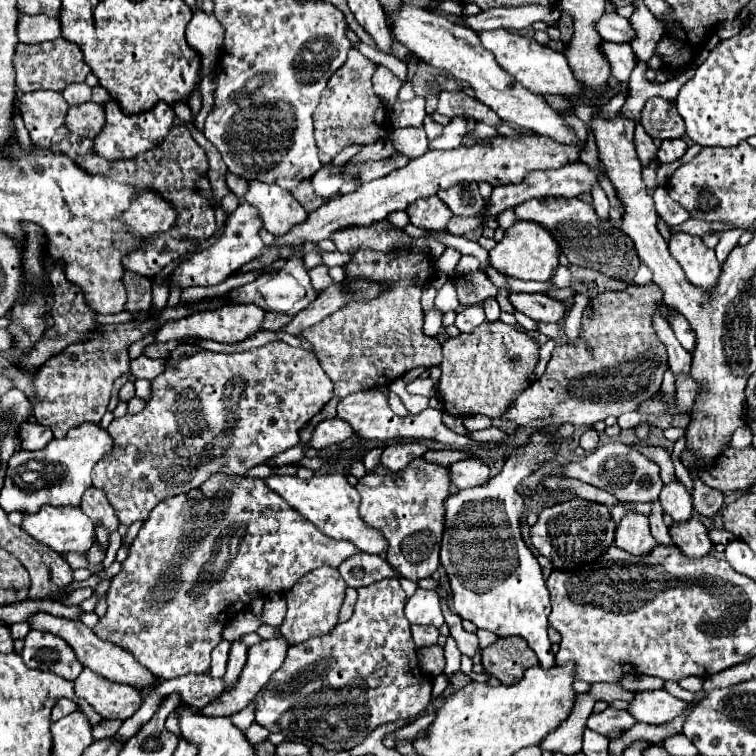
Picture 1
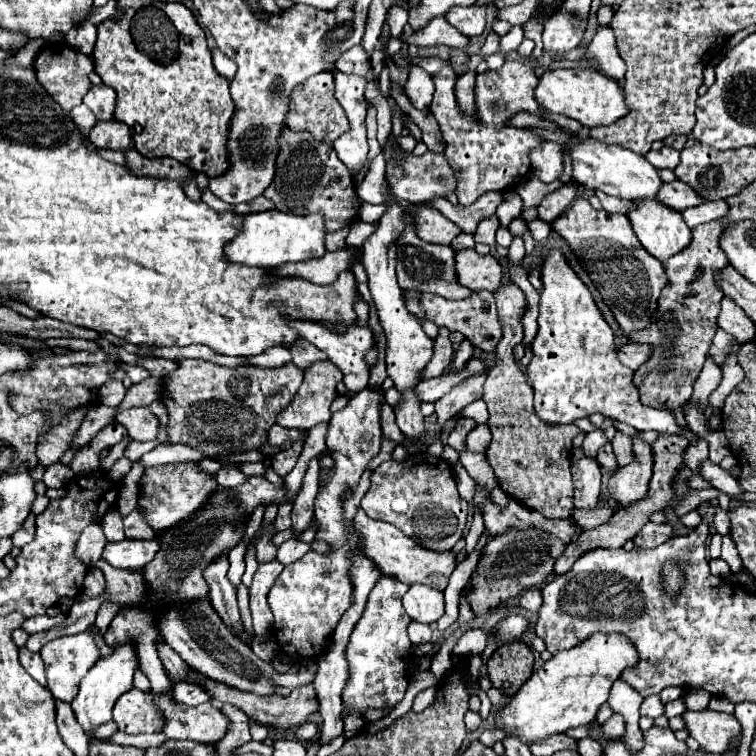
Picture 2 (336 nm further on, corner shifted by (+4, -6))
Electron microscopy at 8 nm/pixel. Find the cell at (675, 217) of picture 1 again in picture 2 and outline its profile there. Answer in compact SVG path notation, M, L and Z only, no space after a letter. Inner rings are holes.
M718 200L718 202L704 202L700 206L694 206L690 210L684 210L682 212L682 218L684 222L694 228L694 226L700 226L700 224L706 224L706 222L712 222L714 218L720 218L722 214L726 214L728 210L728 202L726 200Z

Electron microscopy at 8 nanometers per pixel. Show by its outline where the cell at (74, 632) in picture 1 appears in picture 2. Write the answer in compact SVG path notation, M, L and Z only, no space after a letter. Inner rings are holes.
M152 694L158 708L166 712L164 732L168 738L176 740L196 740L202 744L220 742L230 726L230 720L222 714L220 708L210 702L200 706L180 706L174 698Z

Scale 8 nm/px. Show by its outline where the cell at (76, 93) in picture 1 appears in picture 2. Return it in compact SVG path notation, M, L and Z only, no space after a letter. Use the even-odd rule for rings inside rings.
M92 86L92 90L84 96L84 104L96 114L98 120L110 120L114 116L116 94L110 86Z

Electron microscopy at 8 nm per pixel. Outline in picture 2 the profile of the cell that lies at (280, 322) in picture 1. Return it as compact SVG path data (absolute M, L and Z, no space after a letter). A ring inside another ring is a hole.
M298 340L298 342L290 348L290 352L292 352L292 362L294 362L300 370L310 368L314 362L328 360L322 350L318 350L314 344L310 344L310 342L306 342L306 340Z

